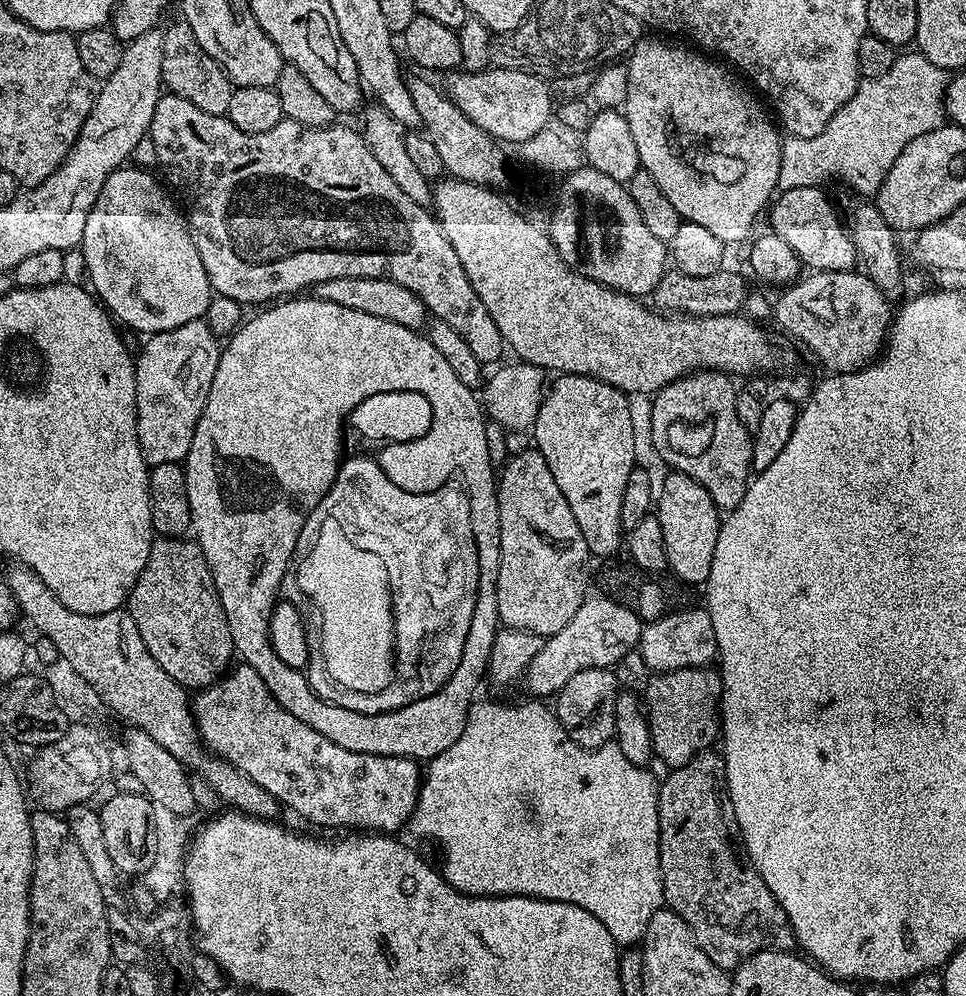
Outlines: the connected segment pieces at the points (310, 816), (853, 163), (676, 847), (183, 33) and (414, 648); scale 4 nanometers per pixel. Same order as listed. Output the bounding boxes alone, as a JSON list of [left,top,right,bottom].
[[194,662,422,834],[777,50,949,197],[658,750,797,970],[160,22,234,116],[282,456,480,712]]

